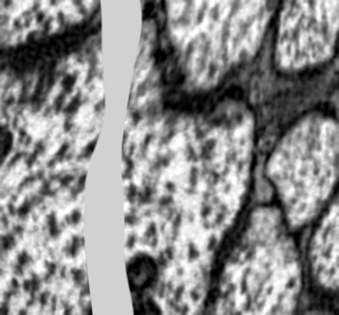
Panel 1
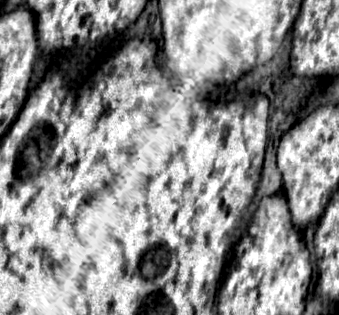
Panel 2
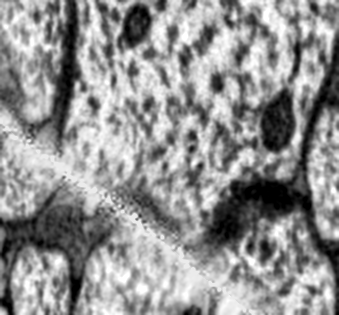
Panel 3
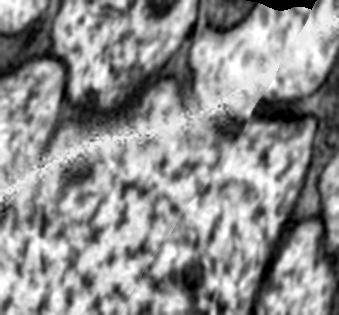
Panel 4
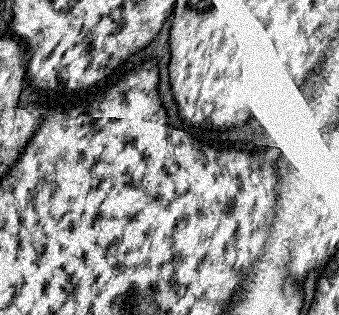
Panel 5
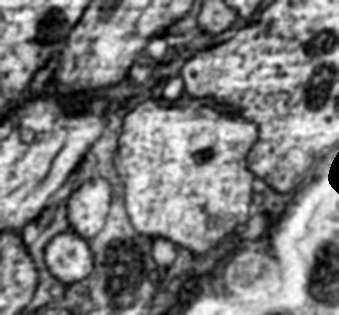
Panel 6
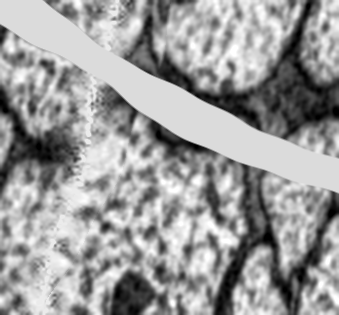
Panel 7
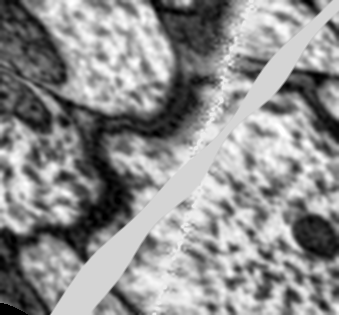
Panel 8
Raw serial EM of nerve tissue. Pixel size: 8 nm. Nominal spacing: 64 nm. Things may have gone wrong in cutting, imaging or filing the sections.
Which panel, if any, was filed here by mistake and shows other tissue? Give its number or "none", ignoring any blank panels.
6

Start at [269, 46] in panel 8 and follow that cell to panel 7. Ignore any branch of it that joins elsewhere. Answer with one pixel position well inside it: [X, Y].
[297, 193]

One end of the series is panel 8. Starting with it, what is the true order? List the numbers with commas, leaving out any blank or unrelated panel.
8, 7, 5, 4, 3, 2, 1

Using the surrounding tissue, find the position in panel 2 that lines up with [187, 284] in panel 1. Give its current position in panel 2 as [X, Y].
[196, 267]

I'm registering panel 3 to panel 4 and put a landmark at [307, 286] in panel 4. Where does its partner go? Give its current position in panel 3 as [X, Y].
[19, 43]

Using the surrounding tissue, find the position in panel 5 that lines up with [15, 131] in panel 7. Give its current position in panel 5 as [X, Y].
[25, 84]

